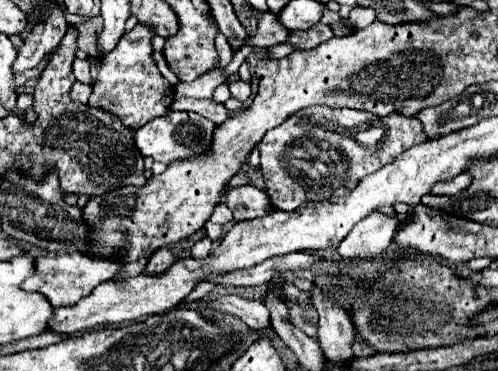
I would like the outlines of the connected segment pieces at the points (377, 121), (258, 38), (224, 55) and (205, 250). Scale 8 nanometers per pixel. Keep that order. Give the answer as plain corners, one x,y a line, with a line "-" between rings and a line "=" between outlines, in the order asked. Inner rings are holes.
315,105
293,113
281,125
267,131
257,147
271,203
275,209
293,211
305,201
349,195
365,175
375,173
405,149
425,141
427,135
417,117
391,113
383,119
369,111
-
363,135
371,139
363,139
=
263,13
259,17
259,23
257,23
257,33
255,37
247,39
247,45
255,45
255,47
273,47
273,45
279,45
279,43
285,43
287,37
291,35
291,31
281,25
281,21
277,19
277,15
273,13
=
211,16
211,23
213,23
213,26
217,29
215,47
217,49
217,52
219,53
220,59
218,67
220,69
224,69
232,59
233,50
231,49
231,46
229,45
226,37
219,31
219,28
217,27
217,23
213,16
=
203,239
203,241
197,241
197,243
193,245
191,257
193,257
193,259
203,259
203,257
209,255
209,251
211,251
211,241
209,241
209,239

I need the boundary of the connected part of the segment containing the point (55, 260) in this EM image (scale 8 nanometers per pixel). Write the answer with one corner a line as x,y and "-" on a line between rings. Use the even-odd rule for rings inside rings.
65,253
61,257
35,257
35,275
25,279
21,289
41,293
53,307
69,307
75,305
81,297
89,295
103,281
109,281
117,271
117,263
99,261
83,253

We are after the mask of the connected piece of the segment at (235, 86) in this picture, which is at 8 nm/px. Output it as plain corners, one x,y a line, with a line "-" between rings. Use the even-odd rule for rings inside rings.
235,81
229,85
229,89
231,89
231,97
237,101
245,101
251,95
251,85
245,81

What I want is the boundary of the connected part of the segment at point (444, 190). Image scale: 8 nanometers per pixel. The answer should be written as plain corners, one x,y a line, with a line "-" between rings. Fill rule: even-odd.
465,171
465,173
459,173
457,177
453,177
449,181
441,181
437,185
433,185
431,193
435,193
435,195
449,195
449,197
451,195
459,195
461,191
465,191
469,187
469,183
471,183
471,175

